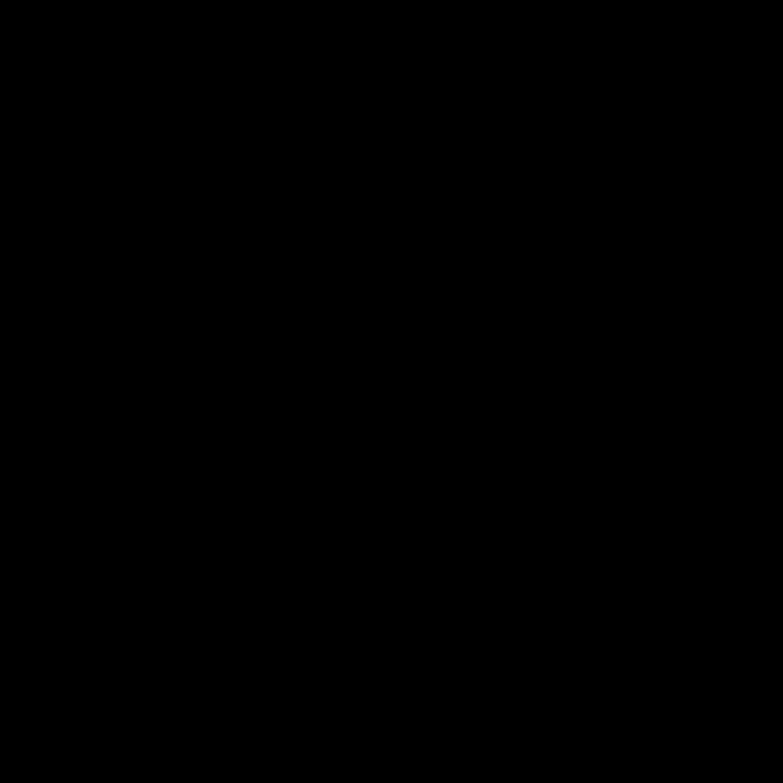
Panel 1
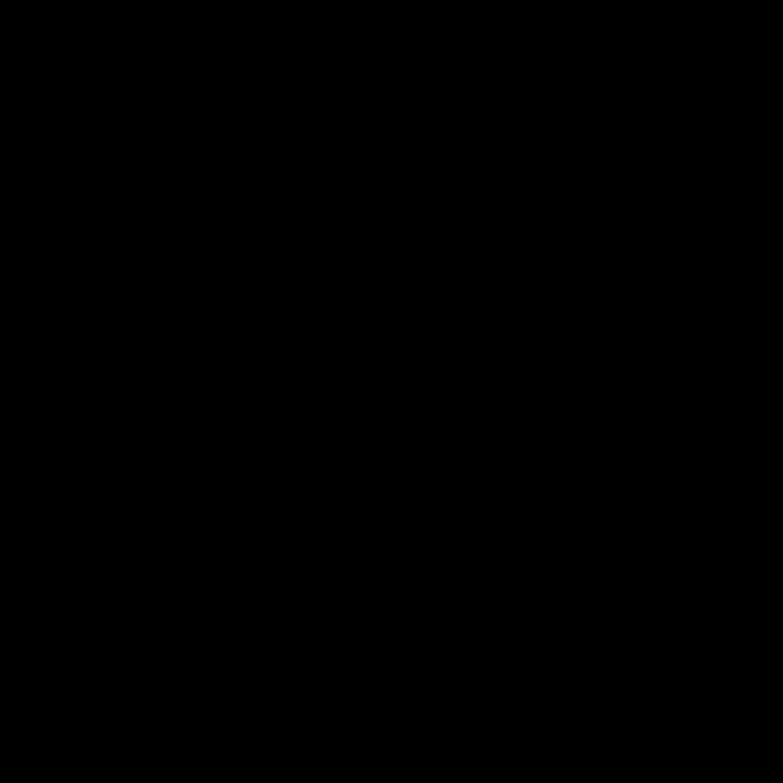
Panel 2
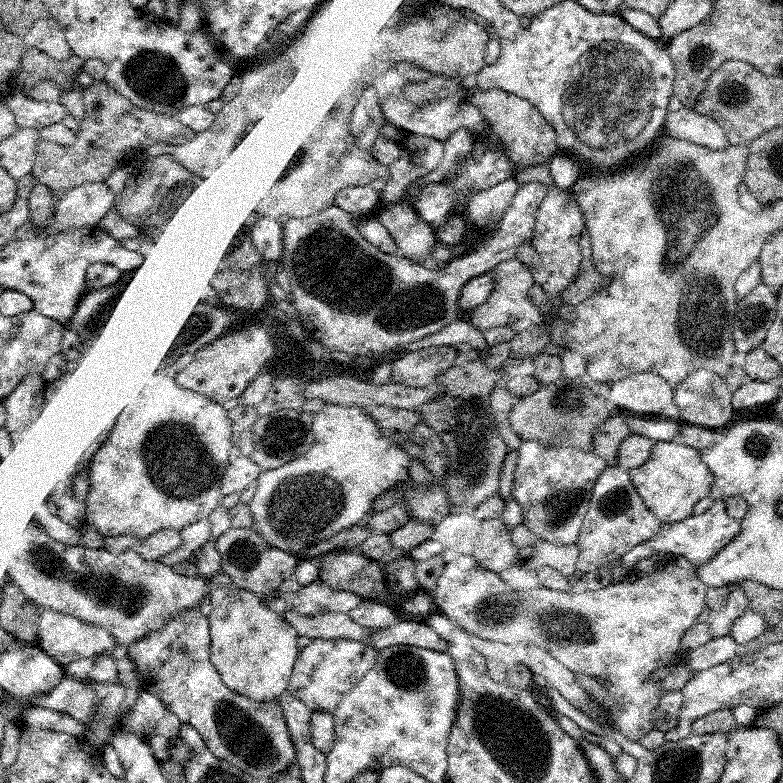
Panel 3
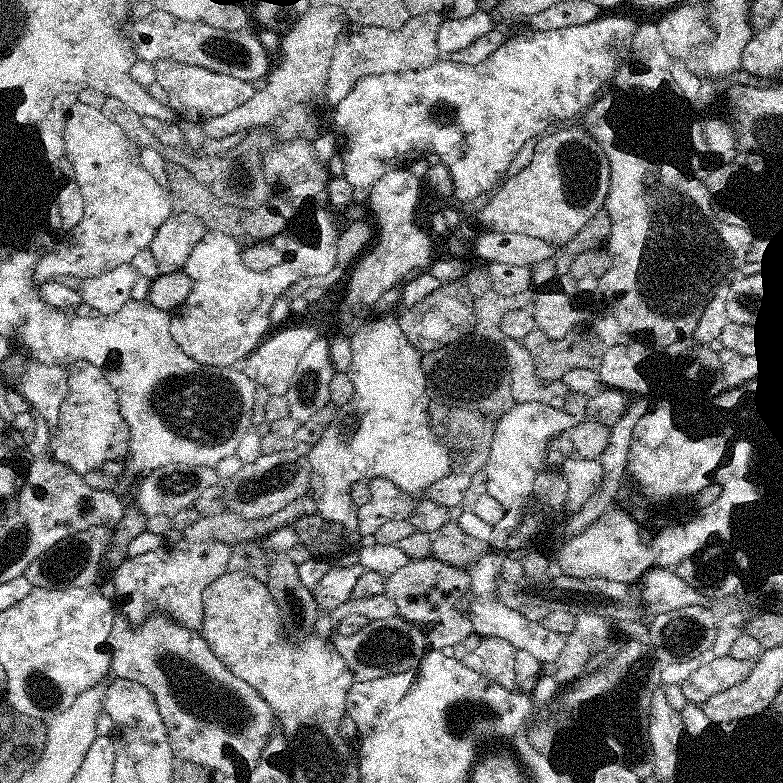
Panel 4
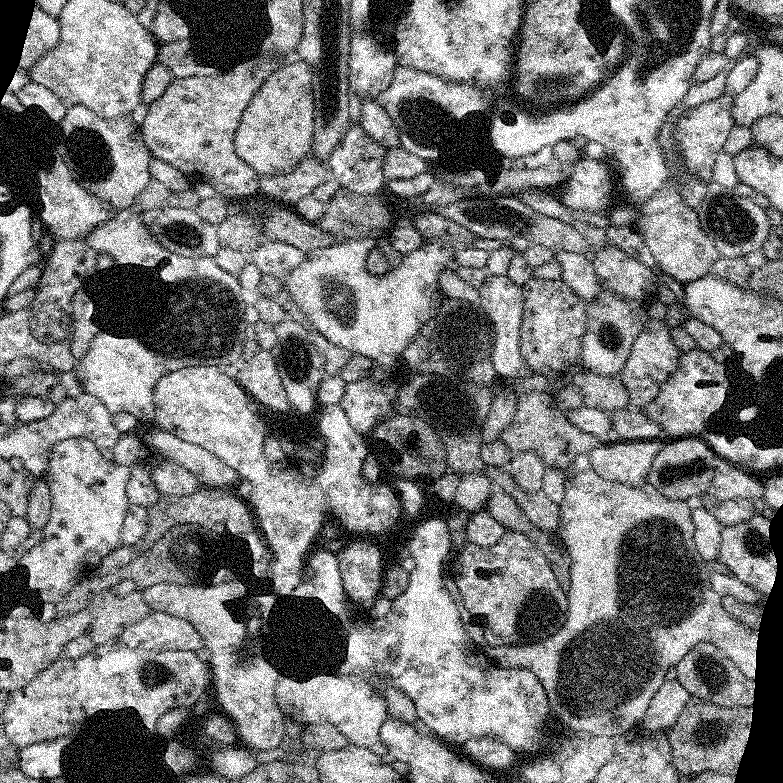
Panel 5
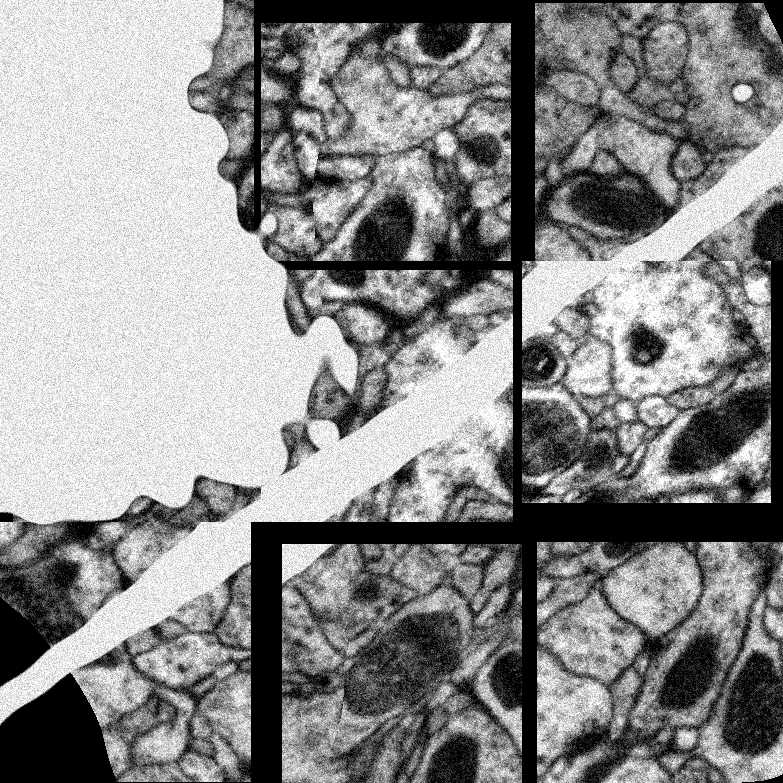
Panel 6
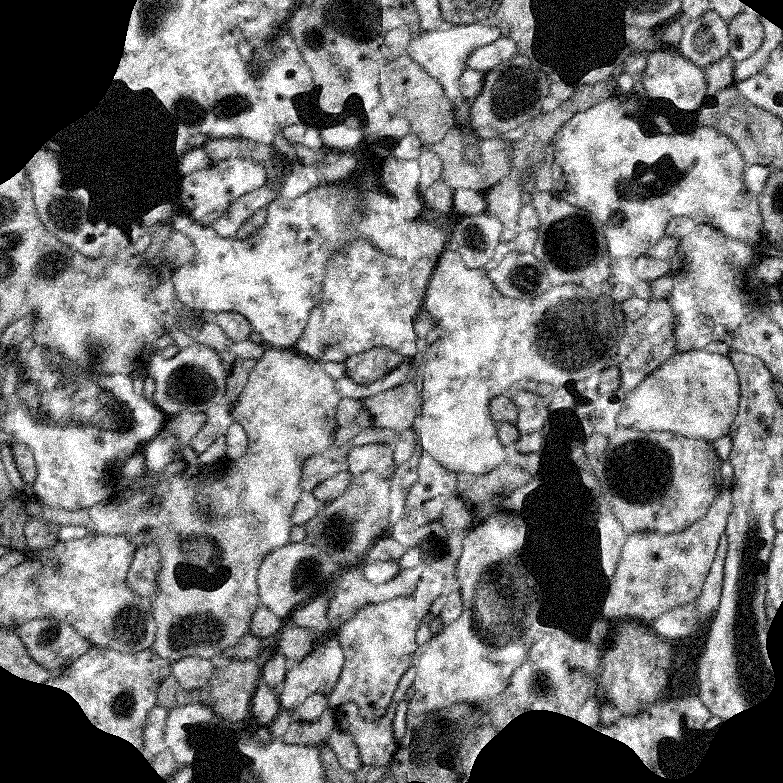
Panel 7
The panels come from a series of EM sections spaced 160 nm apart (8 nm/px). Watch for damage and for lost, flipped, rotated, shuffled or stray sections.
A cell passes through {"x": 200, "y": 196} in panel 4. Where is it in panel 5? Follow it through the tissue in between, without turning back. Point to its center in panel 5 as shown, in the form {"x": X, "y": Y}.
{"x": 221, "y": 510}

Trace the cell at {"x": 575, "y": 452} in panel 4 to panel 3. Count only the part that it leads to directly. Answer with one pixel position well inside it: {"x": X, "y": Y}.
{"x": 634, "y": 451}

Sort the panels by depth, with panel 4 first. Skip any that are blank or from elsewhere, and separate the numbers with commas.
4, 5, 3, 6, 7

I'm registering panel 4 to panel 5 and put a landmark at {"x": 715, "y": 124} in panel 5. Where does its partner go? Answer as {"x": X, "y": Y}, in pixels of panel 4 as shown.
{"x": 658, "y": 725}

